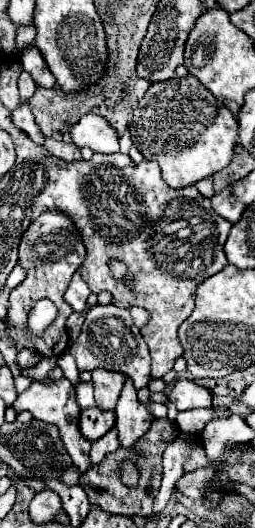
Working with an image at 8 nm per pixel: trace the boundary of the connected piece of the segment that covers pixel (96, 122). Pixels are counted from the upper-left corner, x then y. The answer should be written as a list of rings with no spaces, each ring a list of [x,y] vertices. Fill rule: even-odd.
[[[85,115],[71,127],[71,141],[77,147],[89,147],[95,153],[115,153],[119,151],[119,139],[115,129],[99,115]]]

